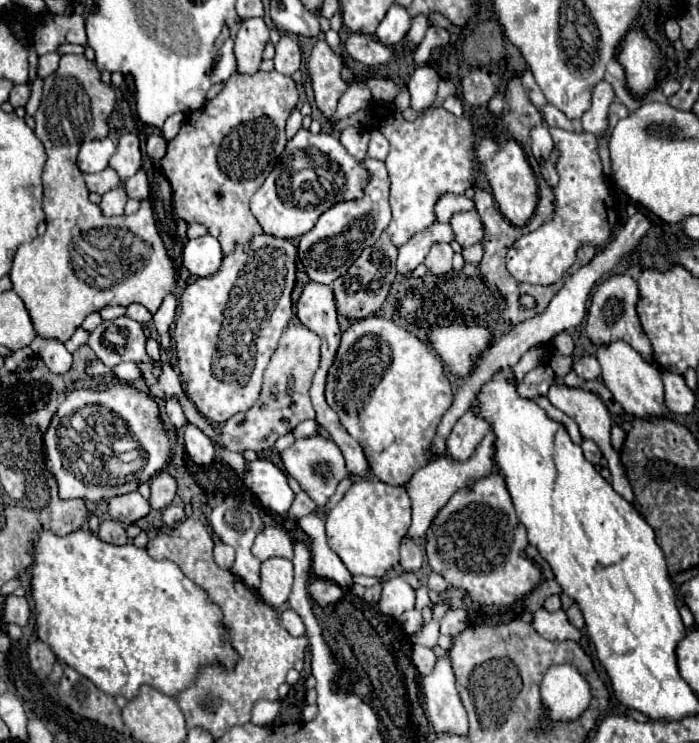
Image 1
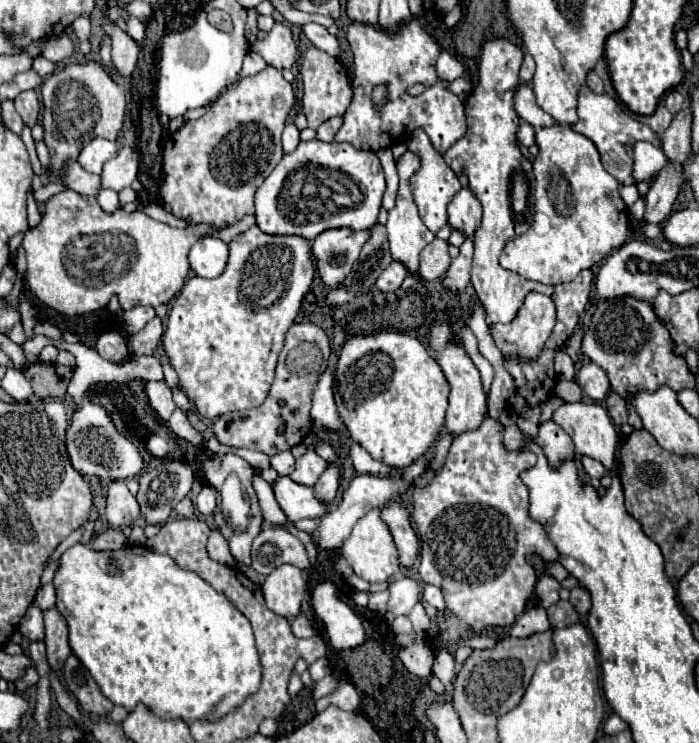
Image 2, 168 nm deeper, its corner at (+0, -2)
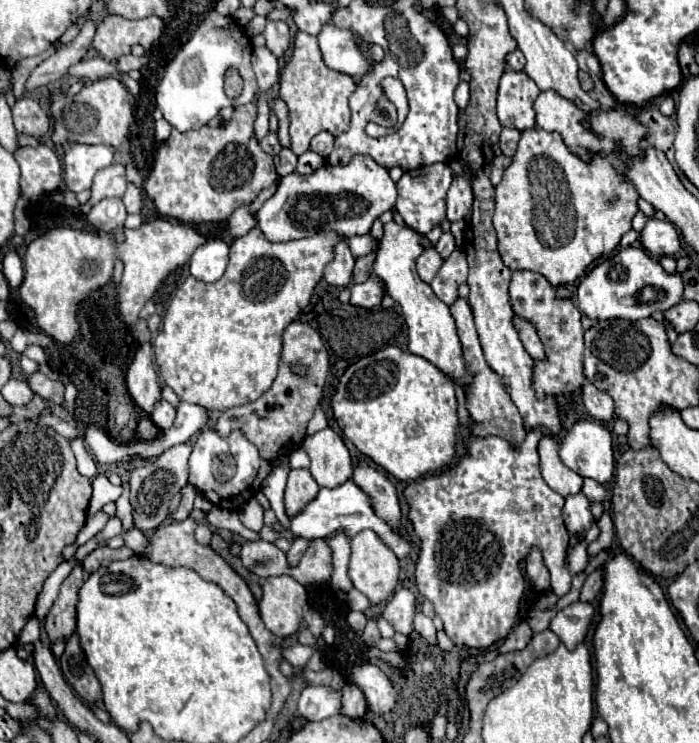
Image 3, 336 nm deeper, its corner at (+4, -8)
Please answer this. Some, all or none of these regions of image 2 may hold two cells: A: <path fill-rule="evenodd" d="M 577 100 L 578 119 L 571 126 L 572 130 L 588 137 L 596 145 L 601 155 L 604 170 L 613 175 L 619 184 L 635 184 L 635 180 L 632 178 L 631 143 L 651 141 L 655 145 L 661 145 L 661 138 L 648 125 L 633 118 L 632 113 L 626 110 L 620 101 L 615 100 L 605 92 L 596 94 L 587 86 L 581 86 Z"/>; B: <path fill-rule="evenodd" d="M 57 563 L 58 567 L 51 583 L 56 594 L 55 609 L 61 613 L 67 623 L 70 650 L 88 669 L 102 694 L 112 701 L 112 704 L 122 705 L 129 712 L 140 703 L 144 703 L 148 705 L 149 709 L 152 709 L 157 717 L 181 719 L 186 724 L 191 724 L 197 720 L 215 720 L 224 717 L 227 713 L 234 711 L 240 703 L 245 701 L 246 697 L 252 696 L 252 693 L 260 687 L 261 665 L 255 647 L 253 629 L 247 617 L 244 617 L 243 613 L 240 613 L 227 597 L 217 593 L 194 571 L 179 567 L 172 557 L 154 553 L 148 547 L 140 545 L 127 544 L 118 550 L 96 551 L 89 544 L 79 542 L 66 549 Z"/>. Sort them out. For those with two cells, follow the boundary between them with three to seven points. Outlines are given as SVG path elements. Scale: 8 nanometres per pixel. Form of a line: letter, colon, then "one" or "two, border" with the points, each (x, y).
A: one
B: one

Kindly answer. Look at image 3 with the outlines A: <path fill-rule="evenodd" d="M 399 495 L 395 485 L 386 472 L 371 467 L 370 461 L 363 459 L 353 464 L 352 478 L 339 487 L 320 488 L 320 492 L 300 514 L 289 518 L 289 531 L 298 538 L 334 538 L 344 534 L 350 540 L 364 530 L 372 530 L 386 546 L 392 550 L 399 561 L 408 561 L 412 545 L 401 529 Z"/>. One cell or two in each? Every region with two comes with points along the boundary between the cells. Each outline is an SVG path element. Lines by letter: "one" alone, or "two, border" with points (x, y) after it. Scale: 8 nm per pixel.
A: two, border (352, 478), (369, 496), (374, 510), (393, 528), (400, 529)

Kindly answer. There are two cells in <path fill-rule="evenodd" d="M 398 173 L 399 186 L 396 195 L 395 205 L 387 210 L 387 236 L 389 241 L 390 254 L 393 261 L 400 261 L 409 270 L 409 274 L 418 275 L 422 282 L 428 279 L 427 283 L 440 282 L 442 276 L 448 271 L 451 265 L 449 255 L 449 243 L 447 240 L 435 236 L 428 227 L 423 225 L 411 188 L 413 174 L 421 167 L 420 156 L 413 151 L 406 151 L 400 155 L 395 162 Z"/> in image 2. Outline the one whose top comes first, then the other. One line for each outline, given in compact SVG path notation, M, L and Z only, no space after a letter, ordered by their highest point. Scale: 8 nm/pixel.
M408 150L404 155L398 157L395 166L399 178L398 192L394 207L387 210L387 222L385 223L390 254L393 261L400 261L409 270L409 274L418 275L420 252L428 243L431 243L435 239L434 233L423 225L417 205L413 201L410 182L413 174L416 174L417 169L421 167L420 156Z
M435 236L431 243L428 243L419 255L418 277L427 283L440 282L442 276L448 271L451 265L449 255L449 243L447 240Z

